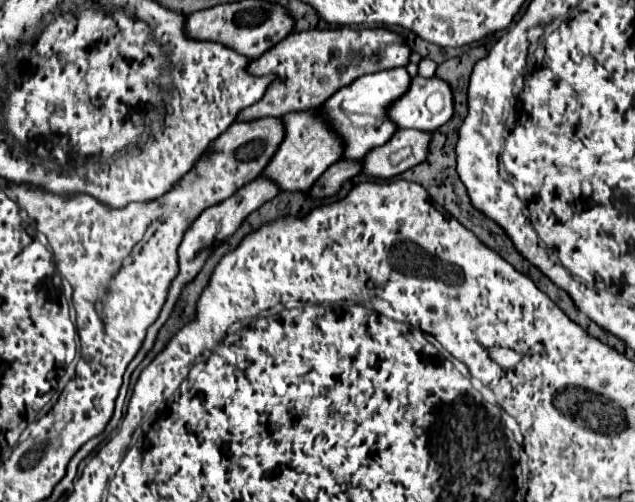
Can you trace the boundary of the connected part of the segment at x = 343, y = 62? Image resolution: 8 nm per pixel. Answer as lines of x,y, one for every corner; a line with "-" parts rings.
341,26
341,28
315,28
315,30
307,30
307,32
293,32
285,40
281,40
275,48
271,48
269,52
265,52
263,56
259,56
257,60
253,60
249,64
251,74
277,74
279,80
275,80
269,86
267,98
261,98
255,106
245,108
245,112
241,112
241,116
237,120
255,120
255,118
263,118
263,116
279,116
281,118
289,112
319,108
329,96
333,96
339,88
349,86
359,76
407,66
409,56
411,56
411,48
405,42
405,38
391,32
391,30
385,30
385,28
355,30
349,26

